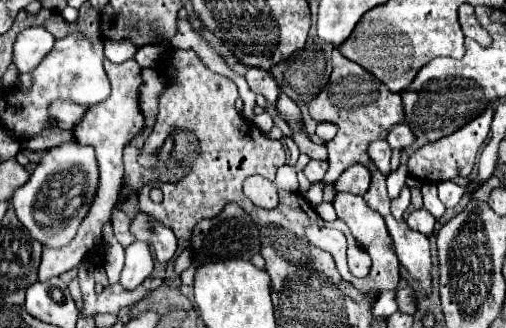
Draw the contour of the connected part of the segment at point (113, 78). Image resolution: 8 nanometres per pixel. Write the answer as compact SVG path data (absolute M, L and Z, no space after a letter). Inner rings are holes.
M104 59L104 71L110 79L112 85L112 93L106 101L90 107L84 115L84 119L74 127L74 135L76 141L82 145L92 145L96 149L96 157L98 157L98 167L100 167L100 187L98 187L98 195L90 207L90 213L86 215L86 219L82 221L82 227L78 229L78 235L60 249L52 249L52 247L44 247L42 251L42 263L40 263L40 271L38 271L38 281L46 281L52 279L56 275L62 275L64 271L76 267L84 255L88 253L88 249L92 245L98 245L102 239L102 227L106 221L110 221L110 213L116 205L118 193L120 193L120 185L122 185L122 175L124 175L124 165L122 165L122 151L126 147L126 143L130 143L142 129L144 129L144 115L140 111L138 105L138 91L142 85L142 77L140 77L140 67L134 59L128 59L120 65Z

